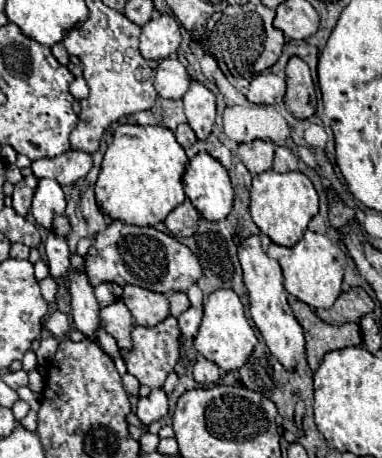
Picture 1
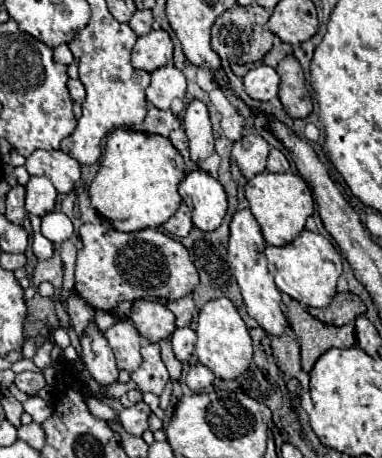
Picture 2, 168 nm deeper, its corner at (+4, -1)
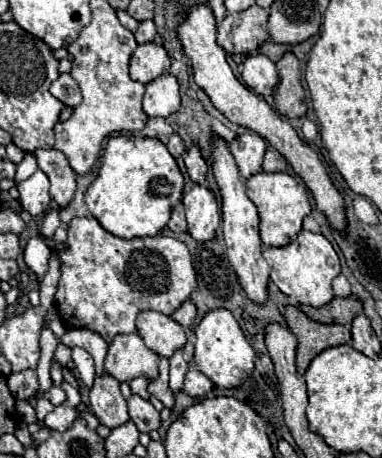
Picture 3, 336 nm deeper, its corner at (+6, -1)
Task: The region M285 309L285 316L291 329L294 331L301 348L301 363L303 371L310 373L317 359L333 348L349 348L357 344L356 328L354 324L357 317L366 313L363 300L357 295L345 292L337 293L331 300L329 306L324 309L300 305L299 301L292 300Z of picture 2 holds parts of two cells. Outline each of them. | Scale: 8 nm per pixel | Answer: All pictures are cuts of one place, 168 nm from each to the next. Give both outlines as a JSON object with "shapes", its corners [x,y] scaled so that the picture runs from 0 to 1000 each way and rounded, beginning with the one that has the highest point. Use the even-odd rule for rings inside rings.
{"shapes":[[[[903,638],[882,640],[848,675],[809,670],[804,679],[856,710],[895,712],[929,707],[935,692],[958,683],[958,668],[935,644]]],[[[764,655],[746,675],[746,690],[788,760],[793,810],[812,814],[830,784],[872,760],[914,760],[935,751],[927,707],[856,710],[806,683],[801,668]]]]}

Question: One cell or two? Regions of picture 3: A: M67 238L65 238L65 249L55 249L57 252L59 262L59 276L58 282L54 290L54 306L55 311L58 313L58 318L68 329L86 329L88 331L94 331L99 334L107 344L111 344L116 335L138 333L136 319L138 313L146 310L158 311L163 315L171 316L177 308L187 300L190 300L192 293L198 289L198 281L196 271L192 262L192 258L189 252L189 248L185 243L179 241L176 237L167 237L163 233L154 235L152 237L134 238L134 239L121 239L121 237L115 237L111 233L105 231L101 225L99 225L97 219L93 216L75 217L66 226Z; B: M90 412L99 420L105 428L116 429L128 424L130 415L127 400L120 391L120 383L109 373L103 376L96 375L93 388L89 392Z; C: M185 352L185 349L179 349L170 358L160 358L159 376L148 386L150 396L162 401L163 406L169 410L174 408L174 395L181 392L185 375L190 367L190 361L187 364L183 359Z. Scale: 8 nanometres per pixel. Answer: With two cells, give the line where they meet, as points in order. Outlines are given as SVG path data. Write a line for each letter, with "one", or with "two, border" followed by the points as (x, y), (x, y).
A: one
B: one
C: two, border (168, 358), (168, 387), (174, 394)

